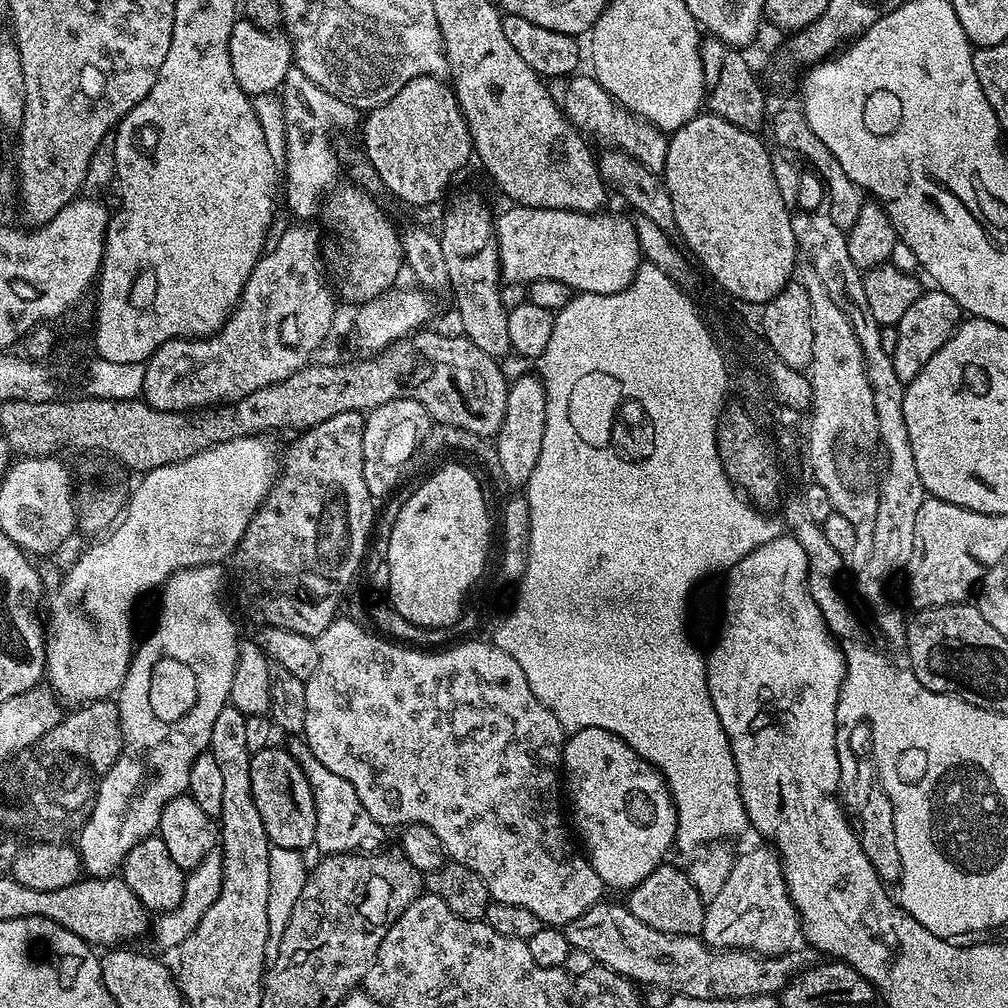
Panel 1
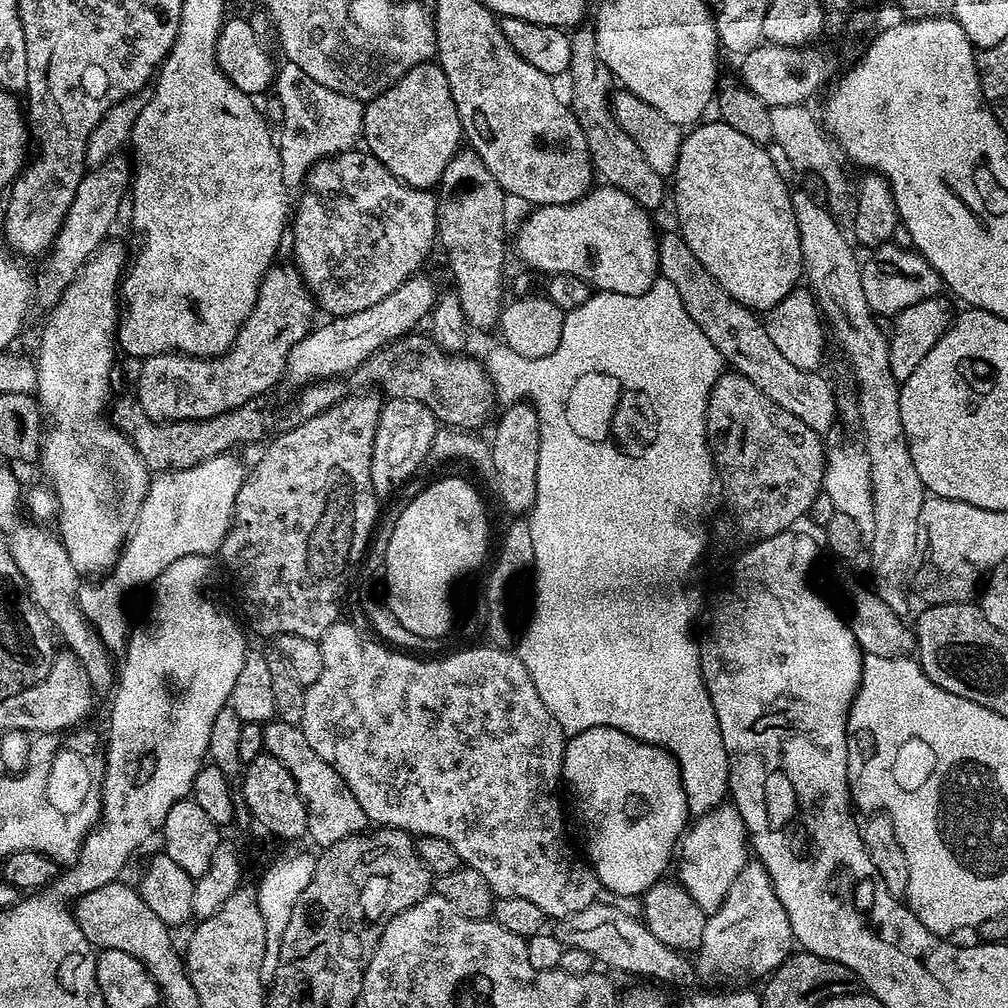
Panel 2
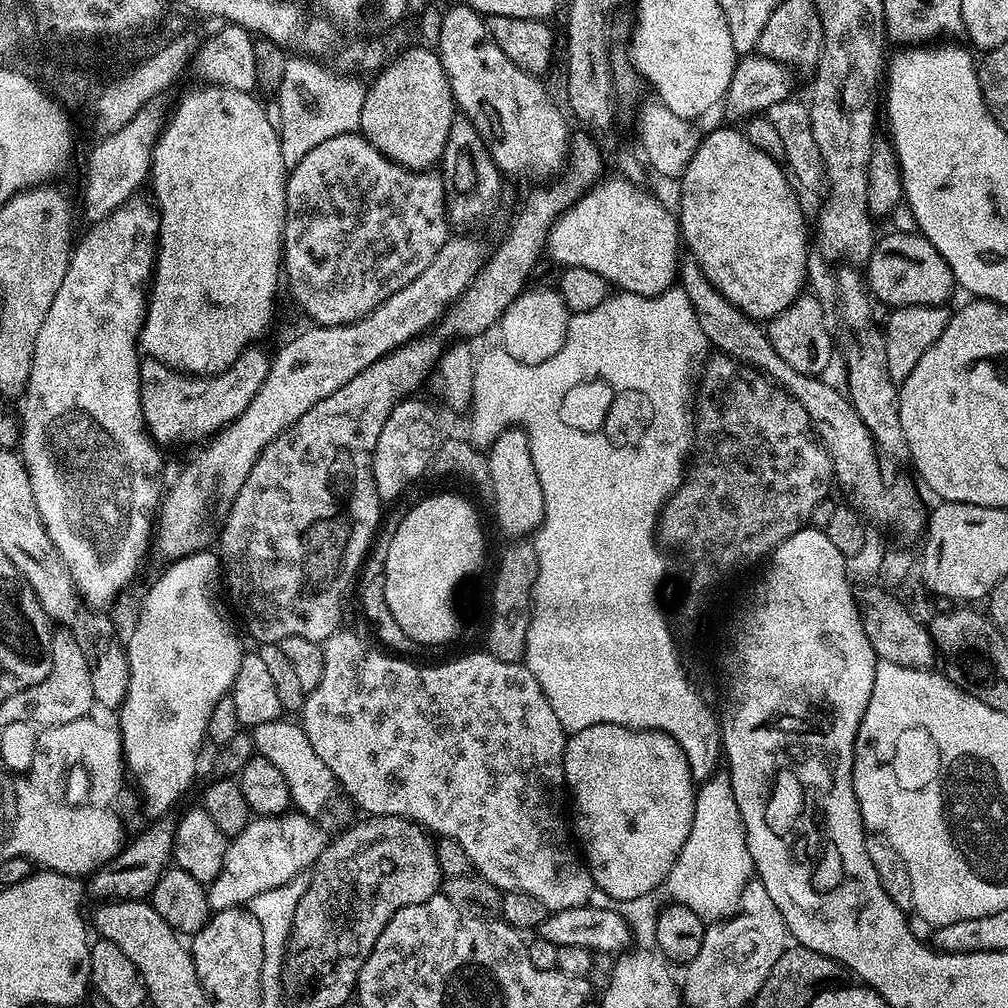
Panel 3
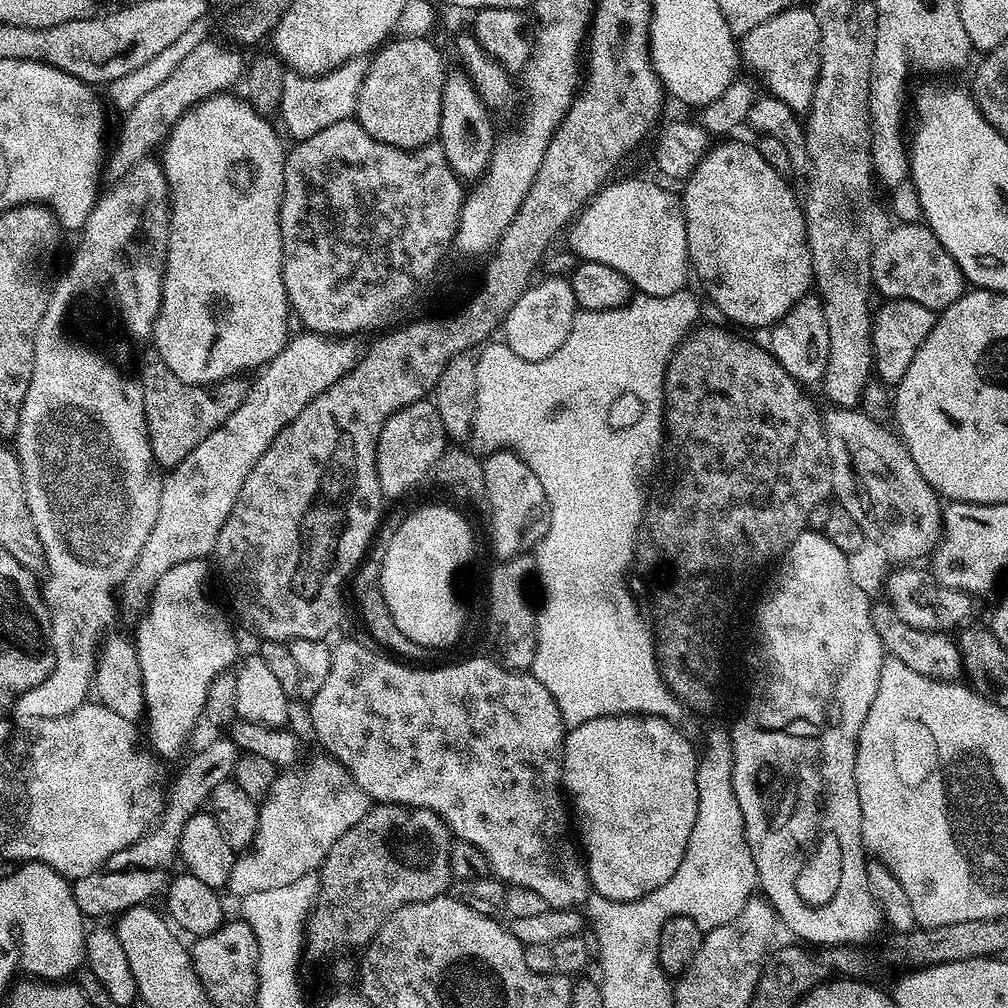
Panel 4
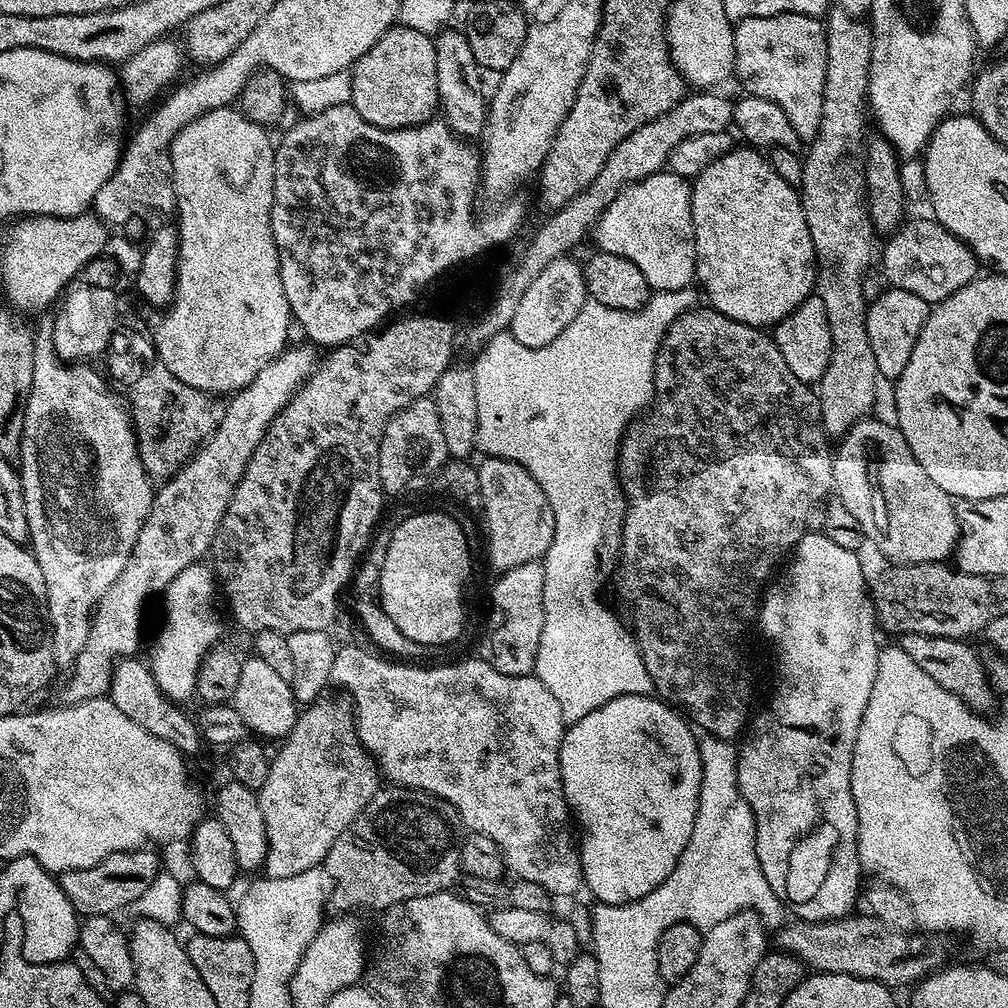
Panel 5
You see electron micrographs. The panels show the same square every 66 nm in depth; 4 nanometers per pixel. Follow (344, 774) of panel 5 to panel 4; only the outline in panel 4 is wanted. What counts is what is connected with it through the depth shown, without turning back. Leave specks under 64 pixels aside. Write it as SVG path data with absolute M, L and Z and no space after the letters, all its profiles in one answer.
M319 754L305 768L293 767L277 775L268 795L259 805L258 830L252 839L251 848L241 851L234 862L234 870L230 870L227 891L232 891L236 898L246 894L255 894L258 890L274 890L278 886L287 886L306 874L316 872L323 864L326 854L363 818L370 807L370 801L365 792L354 782L352 775L327 754Z

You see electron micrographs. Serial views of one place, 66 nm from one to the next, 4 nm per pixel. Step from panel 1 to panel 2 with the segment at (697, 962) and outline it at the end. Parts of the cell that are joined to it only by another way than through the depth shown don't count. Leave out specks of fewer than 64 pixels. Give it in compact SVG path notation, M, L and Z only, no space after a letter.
M615 903L591 904L586 906L586 910L578 910L578 914L564 916L555 921L554 935L565 948L586 950L586 954L590 954L597 965L605 964L600 965L605 969L617 968L632 976L649 976L664 984L680 984L694 973L693 961L685 953L666 946L666 942L658 942L643 919L622 911Z

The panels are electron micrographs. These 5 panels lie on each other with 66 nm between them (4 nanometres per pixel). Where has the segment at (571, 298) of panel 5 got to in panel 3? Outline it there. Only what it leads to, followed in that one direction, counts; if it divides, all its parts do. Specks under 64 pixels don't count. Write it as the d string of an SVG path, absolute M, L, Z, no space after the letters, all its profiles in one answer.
M534 288L521 292L499 322L504 352L523 364L541 364L554 358L554 354L562 350L562 342L566 342L568 333L570 313L566 302L562 302L559 291Z

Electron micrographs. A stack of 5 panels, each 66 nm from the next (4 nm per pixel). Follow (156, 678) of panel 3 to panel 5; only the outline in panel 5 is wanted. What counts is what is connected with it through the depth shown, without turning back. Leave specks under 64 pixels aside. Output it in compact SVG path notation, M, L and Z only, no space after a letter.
M197 562L182 570L182 574L171 580L162 593L165 624L156 636L150 667L154 682L173 702L193 699L196 680L200 677L200 663L221 643L220 635L224 628L220 625L220 616L216 613L215 606L212 605L212 595L217 595L217 592L211 567L207 563Z

